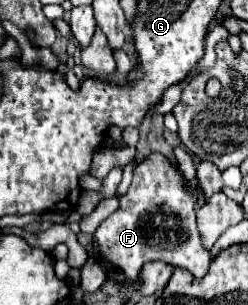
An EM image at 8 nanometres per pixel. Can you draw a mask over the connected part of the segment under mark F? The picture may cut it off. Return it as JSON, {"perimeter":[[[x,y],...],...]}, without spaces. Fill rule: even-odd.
{"perimeter":[[[149,154],[135,166],[133,182],[119,198],[119,208],[95,230],[99,254],[109,264],[125,272],[127,278],[135,278],[141,266],[151,260],[163,260],[173,266],[187,268],[195,278],[203,278],[207,274],[211,260],[199,240],[195,224],[195,198],[183,188],[183,182],[185,178],[181,178],[181,172],[163,154]],[[169,216],[177,220],[171,228],[163,224],[163,218]]]}

